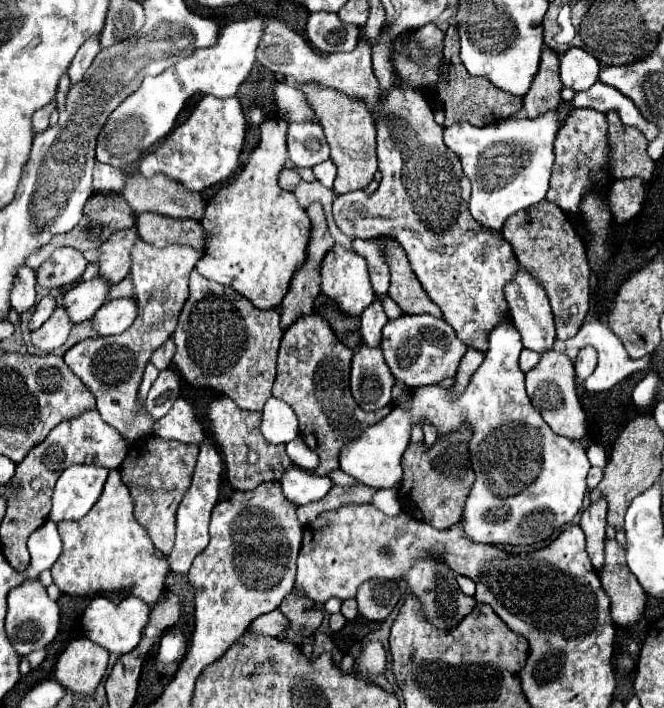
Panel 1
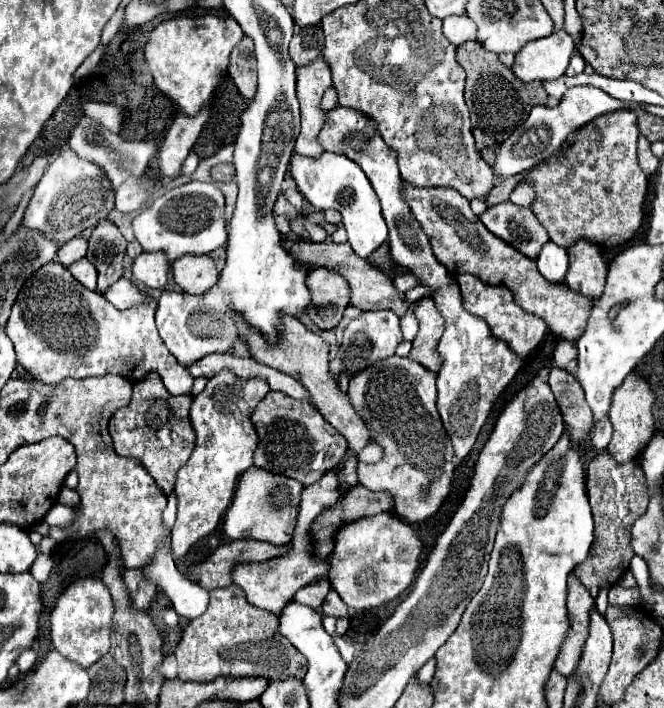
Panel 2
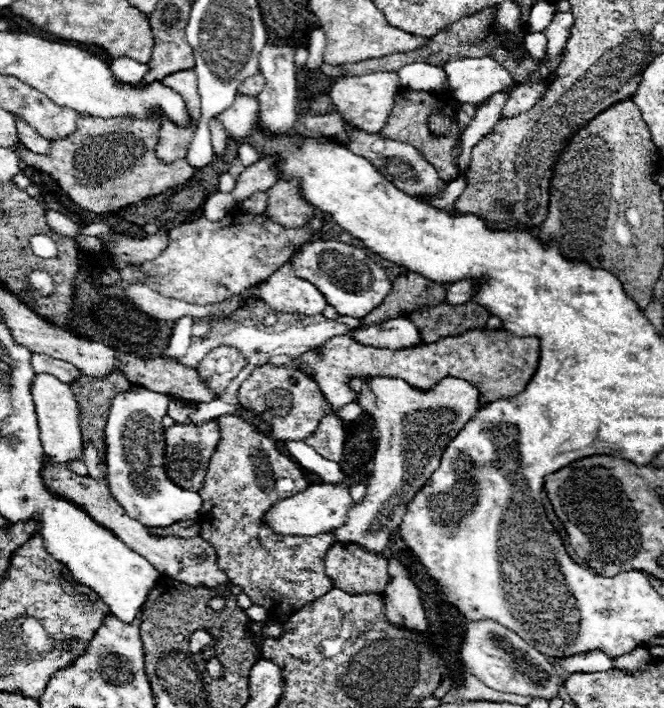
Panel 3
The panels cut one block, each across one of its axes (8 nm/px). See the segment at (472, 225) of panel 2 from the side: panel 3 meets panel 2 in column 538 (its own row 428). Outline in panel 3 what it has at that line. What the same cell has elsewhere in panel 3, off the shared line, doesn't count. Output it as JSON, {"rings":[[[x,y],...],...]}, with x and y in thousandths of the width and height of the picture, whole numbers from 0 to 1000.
{"rings":[[[410,514],[392,517],[377,528],[377,534],[358,551],[358,565],[367,576],[383,579],[398,596],[410,599],[410,613],[419,621],[458,621],[476,610],[488,588],[503,582],[470,531],[446,520]]]}

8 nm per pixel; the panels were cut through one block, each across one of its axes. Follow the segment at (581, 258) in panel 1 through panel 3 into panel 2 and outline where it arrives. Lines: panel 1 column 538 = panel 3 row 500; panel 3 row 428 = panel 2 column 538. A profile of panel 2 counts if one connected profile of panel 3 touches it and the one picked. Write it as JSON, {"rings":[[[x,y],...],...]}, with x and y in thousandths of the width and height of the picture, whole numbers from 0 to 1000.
{"rings":[[[756,285],[735,294],[723,314],[753,339],[777,350],[798,367],[807,367],[816,347],[828,339],[819,319],[810,314],[798,294],[777,291],[771,285]]]}

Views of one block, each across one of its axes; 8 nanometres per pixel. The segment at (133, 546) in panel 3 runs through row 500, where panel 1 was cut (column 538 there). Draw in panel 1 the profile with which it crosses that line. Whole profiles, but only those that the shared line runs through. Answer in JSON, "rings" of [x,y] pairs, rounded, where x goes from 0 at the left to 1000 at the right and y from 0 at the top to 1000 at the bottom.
{"rings":[[[819,71],[807,116],[801,116],[795,133],[786,141],[786,161],[792,167],[810,167],[828,155],[837,155],[846,144],[843,127],[849,119],[843,116],[840,93],[840,79],[831,71]]]}

